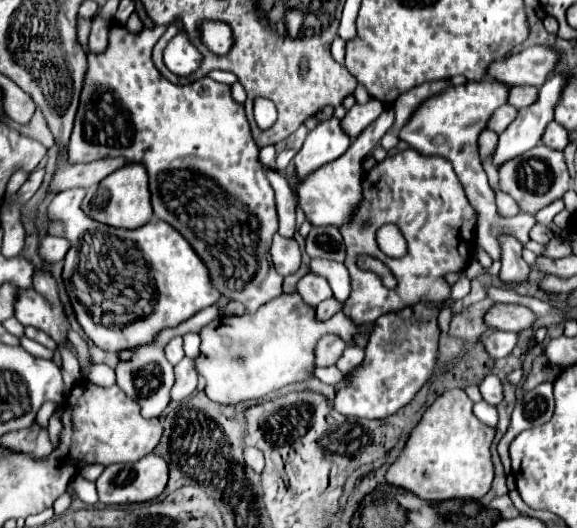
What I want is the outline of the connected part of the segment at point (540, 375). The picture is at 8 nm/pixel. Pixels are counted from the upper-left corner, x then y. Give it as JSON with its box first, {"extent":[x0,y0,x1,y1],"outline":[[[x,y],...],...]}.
{"extent":[522,353,560,391],"outline":[[[542,353],[542,355],[538,355],[536,361],[532,363],[532,369],[530,369],[530,373],[528,373],[528,377],[526,377],[522,389],[524,389],[524,391],[530,391],[530,389],[534,389],[536,385],[540,385],[540,383],[544,383],[544,381],[554,381],[558,375],[560,375],[560,369],[558,369],[556,365],[548,365],[546,355]]]}

